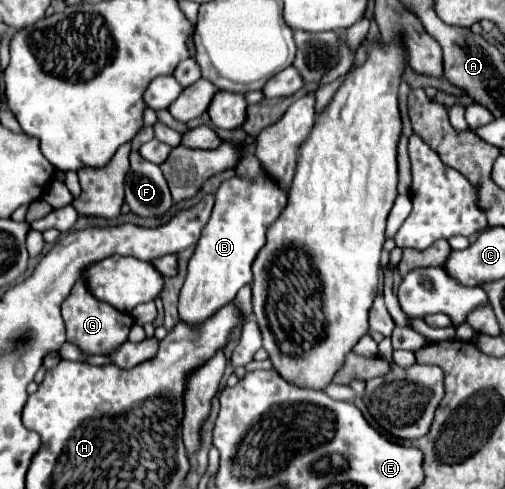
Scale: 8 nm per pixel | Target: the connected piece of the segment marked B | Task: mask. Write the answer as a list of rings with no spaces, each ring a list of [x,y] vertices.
[[[241,153],[235,177],[221,183],[215,195],[213,213],[189,259],[187,279],[179,295],[179,319],[185,325],[199,327],[223,305],[235,299],[239,289],[251,283],[251,263],[265,245],[265,233],[287,205],[287,193],[261,173],[253,153]]]

